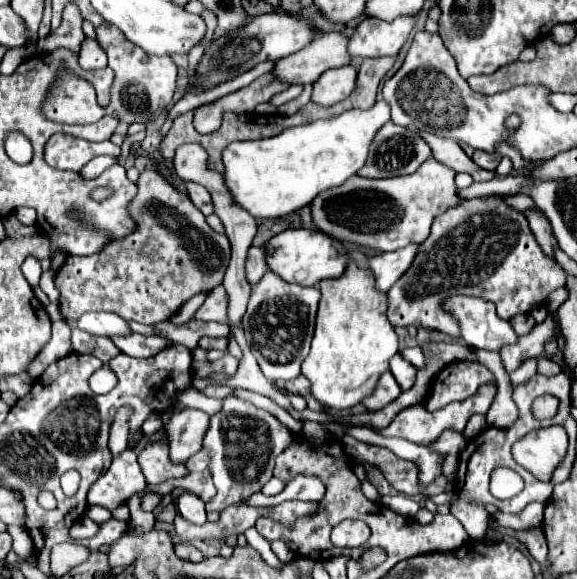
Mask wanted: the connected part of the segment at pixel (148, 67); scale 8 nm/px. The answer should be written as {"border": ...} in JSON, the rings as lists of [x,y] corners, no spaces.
{"border":[[[102,25],[96,29],[98,43],[108,55],[108,67],[114,71],[114,83],[112,83],[112,103],[108,113],[114,115],[118,121],[126,121],[130,117],[130,123],[142,119],[156,119],[160,111],[166,109],[166,105],[172,103],[174,89],[176,89],[176,65],[170,57],[154,57],[144,53],[140,47],[126,41],[120,29],[114,25]]]}

